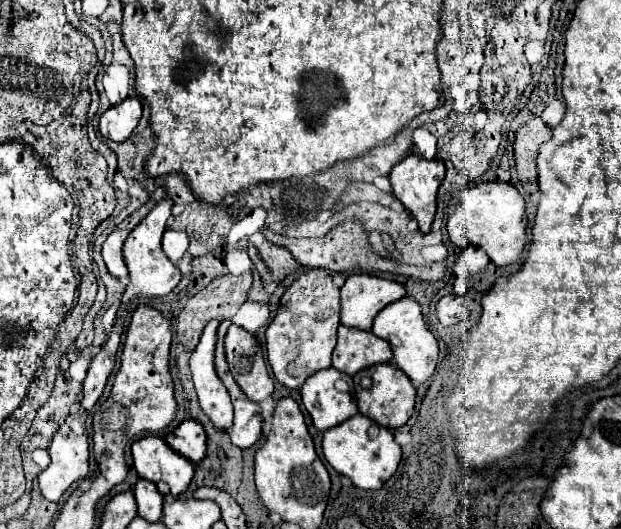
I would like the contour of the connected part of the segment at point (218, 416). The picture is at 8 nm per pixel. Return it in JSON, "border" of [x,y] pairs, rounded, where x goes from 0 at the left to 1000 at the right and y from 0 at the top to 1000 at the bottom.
{"border":[[[351,605],[332,612],[316,662],[306,673],[306,696],[325,775],[338,786],[348,809],[367,813],[375,802],[377,773],[367,737],[361,733],[357,718],[348,711],[345,699],[345,654],[351,612]]]}

